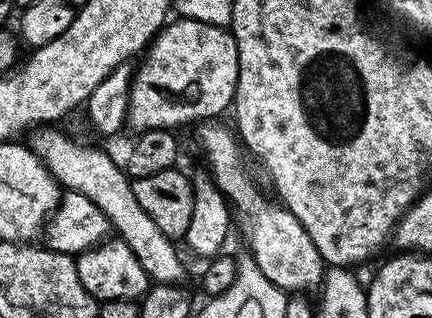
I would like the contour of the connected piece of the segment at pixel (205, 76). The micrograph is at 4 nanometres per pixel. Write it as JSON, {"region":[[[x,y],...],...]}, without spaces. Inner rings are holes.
{"region":[[[181,16],[167,21],[166,25],[154,35],[148,49],[145,51],[144,57],[141,59],[142,67],[136,70],[130,83],[130,94],[128,98],[128,108],[126,109],[126,121],[129,128],[134,129],[134,132],[144,130],[174,130],[178,126],[186,126],[189,122],[193,124],[202,124],[207,120],[214,120],[217,114],[222,114],[231,109],[234,105],[234,93],[236,92],[236,84],[238,83],[238,45],[234,39],[233,33],[225,26],[213,26],[207,22],[201,22],[195,18],[184,18]]]}

